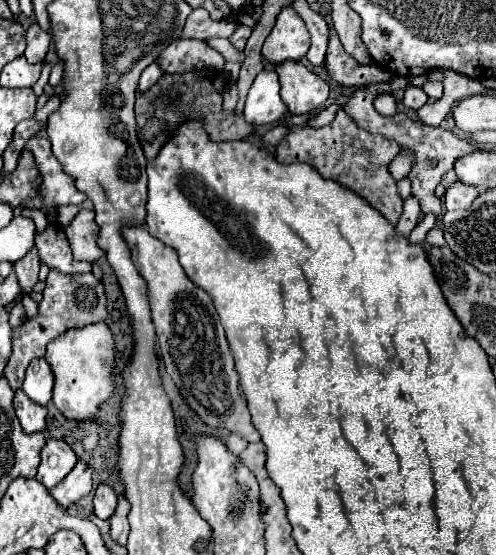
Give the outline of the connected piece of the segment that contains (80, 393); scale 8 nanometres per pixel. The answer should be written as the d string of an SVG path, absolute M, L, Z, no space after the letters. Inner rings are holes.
M104 322L86 324L84 328L66 330L62 336L48 344L46 356L54 374L54 406L66 416L76 420L88 420L96 414L98 404L106 402L112 392L112 368L114 368L114 338Z

